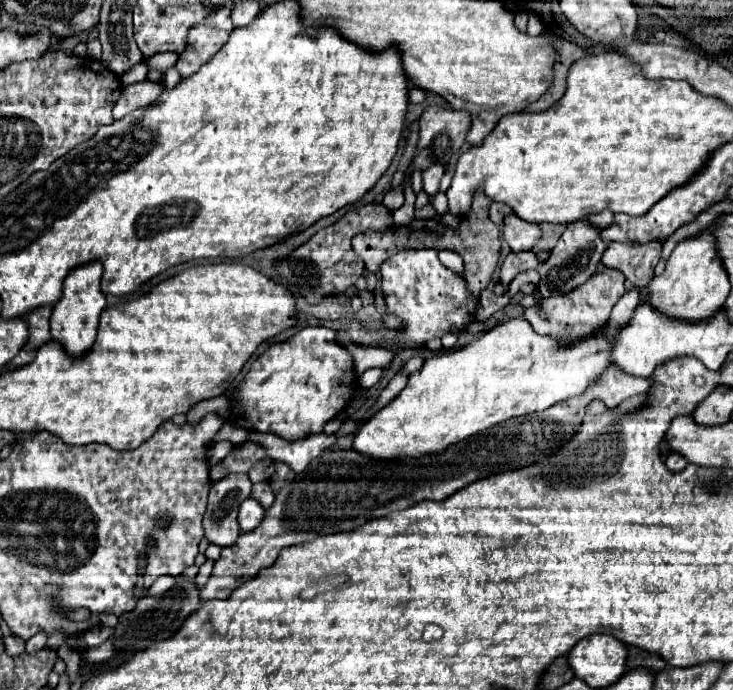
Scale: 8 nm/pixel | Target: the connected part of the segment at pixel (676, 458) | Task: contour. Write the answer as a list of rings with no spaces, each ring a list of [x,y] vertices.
[[[671,453],[669,457],[667,457],[667,461],[665,461],[665,465],[667,465],[667,469],[669,471],[673,471],[673,473],[677,473],[677,471],[681,471],[681,469],[685,469],[685,465],[687,465],[687,461],[679,455],[679,453]]]

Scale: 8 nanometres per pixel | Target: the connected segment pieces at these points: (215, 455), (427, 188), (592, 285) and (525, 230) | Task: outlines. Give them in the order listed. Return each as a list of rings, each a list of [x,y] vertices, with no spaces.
[[[217,441],[211,449],[209,449],[209,453],[207,453],[207,457],[209,457],[209,463],[211,465],[215,465],[221,457],[225,459],[225,455],[229,453],[229,449],[233,447],[233,443],[231,441]]]
[[[433,165],[423,173],[423,191],[429,195],[435,195],[439,191],[439,181],[443,177],[443,165]]]
[[[599,269],[591,281],[579,285],[579,289],[573,289],[571,293],[563,297],[549,297],[541,299],[539,305],[533,305],[525,311],[527,321],[545,335],[551,335],[559,341],[573,341],[585,335],[595,333],[595,329],[601,329],[607,325],[611,309],[625,293],[625,277],[623,273],[615,273],[615,269]]]
[[[511,213],[509,217],[505,217],[503,239],[515,253],[531,251],[535,247],[535,243],[541,239],[541,229],[539,229],[539,225],[527,223],[527,221],[519,219],[515,213]]]

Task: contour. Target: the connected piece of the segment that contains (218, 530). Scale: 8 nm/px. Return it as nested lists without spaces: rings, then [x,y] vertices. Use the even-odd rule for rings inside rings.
[[[227,475],[219,483],[213,483],[209,491],[209,505],[203,519],[205,537],[219,545],[227,547],[237,541],[241,529],[237,521],[237,511],[241,501],[251,497],[253,483],[247,475]]]

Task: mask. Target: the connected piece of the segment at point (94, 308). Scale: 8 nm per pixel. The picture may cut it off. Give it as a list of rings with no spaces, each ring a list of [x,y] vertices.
[[[95,261],[95,265],[81,265],[79,269],[73,269],[63,283],[63,295],[55,303],[53,315],[51,315],[51,337],[63,345],[63,349],[69,355],[83,355],[91,349],[97,333],[99,313],[107,305],[105,293],[101,291],[101,277],[103,277],[103,265]]]

